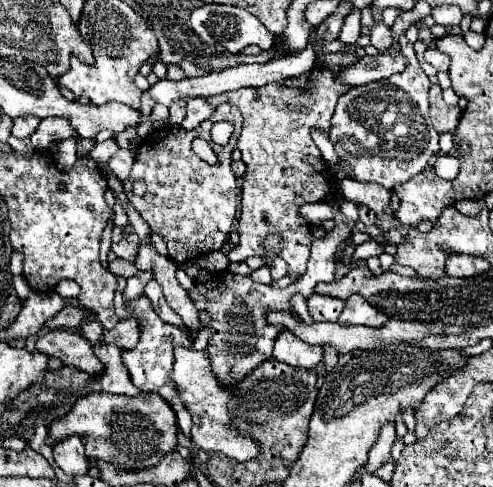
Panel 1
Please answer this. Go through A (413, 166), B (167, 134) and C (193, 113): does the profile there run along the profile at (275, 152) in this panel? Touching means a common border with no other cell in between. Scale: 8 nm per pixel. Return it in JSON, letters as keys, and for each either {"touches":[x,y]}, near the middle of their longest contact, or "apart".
{"A":{"touches":[334,109]},"B":{"touches":[238,203]},"C":{"touches":[210,103]}}

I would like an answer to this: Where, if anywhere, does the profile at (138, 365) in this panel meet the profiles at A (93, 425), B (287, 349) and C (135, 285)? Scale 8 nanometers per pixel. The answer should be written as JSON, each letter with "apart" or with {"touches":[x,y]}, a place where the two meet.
{"A":{"touches":[167,402]},"B":"apart","C":{"touches":[123,299]}}

